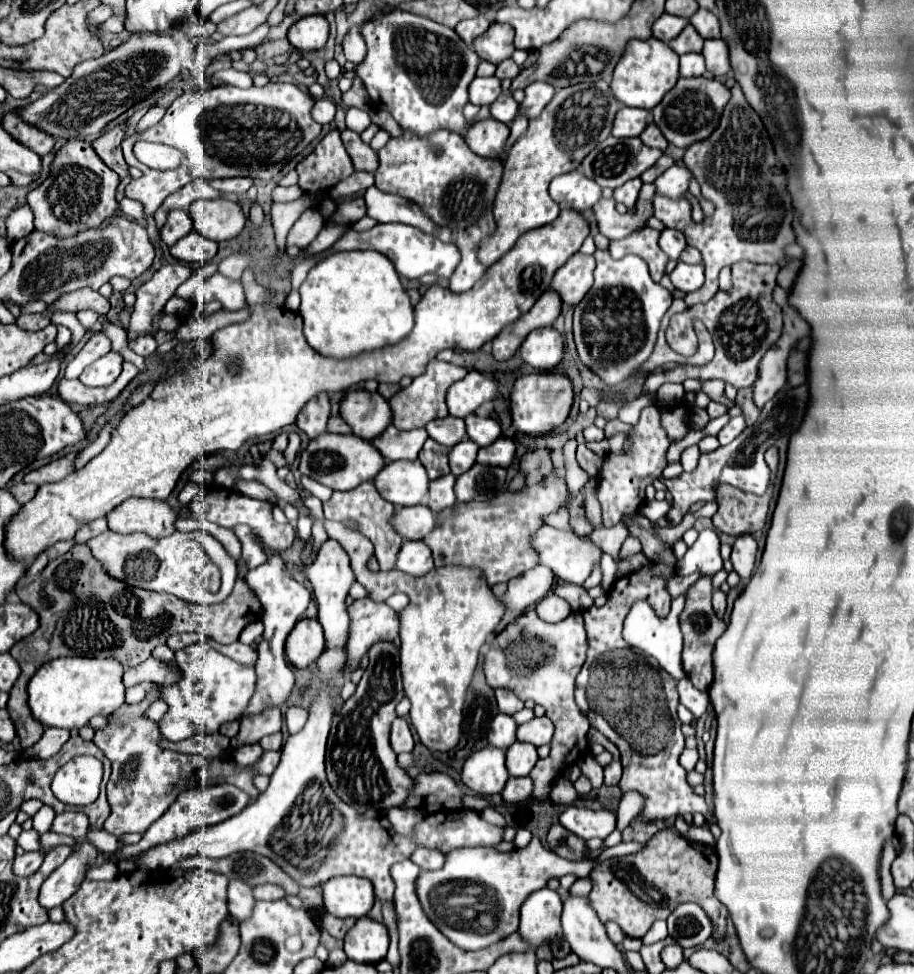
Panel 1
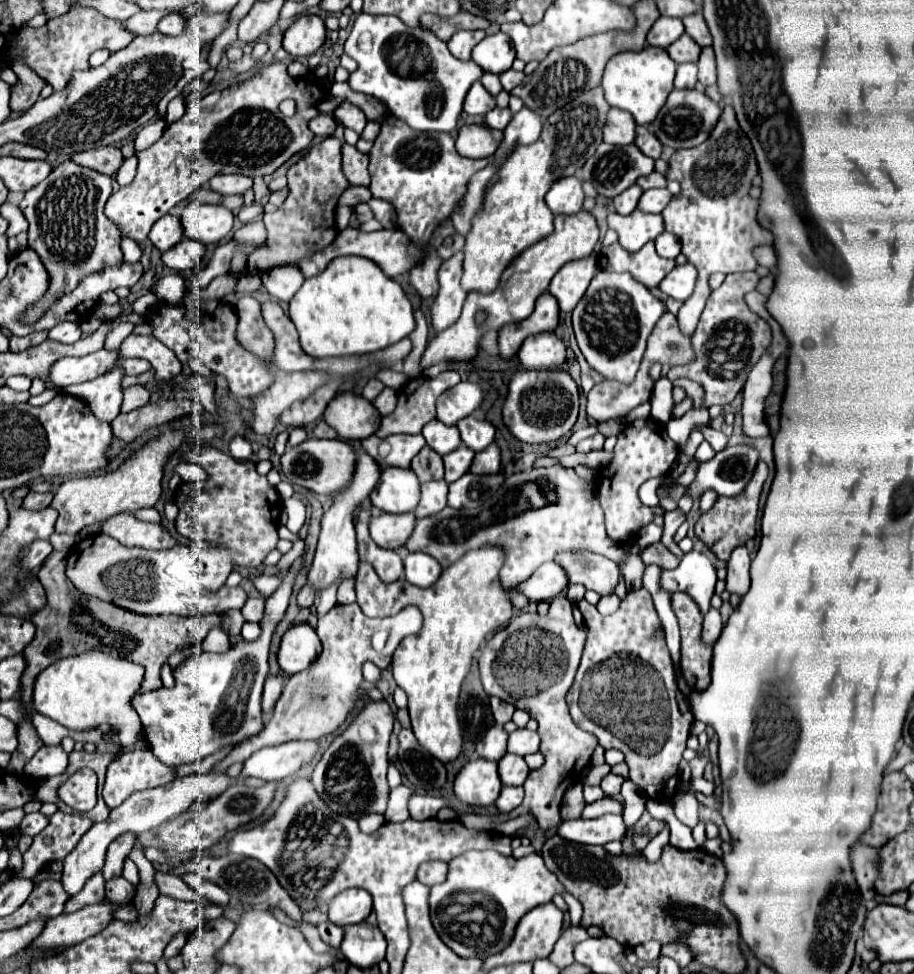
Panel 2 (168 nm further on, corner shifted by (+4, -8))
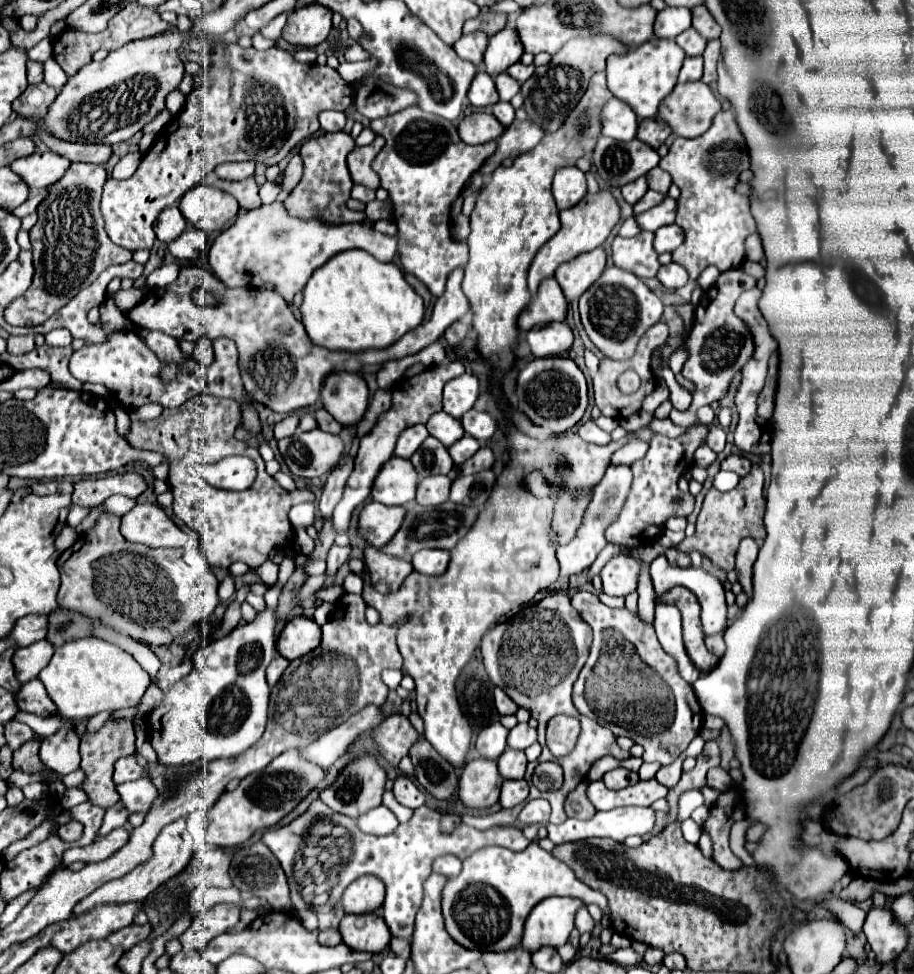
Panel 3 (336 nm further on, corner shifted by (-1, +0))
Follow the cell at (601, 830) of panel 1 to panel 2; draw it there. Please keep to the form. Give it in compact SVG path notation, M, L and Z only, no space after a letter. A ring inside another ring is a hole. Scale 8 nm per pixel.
M602 815L598 819L572 819L562 821L558 827L558 835L562 839L584 843L584 845L604 845L608 841L622 839L626 833L622 815Z

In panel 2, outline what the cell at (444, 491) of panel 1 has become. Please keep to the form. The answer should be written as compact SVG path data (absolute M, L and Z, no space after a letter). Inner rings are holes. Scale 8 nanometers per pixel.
M430 481L422 485L422 499L416 507L416 517L422 519L426 515L434 515L446 507L448 483L446 481Z

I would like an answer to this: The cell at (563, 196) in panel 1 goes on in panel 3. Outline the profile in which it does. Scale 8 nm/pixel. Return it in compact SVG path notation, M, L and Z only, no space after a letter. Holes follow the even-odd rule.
M559 167L553 177L553 197L557 201L557 209L569 209L577 205L587 193L585 173L577 167Z

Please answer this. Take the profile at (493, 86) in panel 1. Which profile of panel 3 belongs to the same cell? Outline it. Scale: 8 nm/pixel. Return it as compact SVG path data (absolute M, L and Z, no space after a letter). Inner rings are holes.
M485 71L477 73L471 87L469 87L469 101L475 107L491 107L499 101L497 89L495 89L495 81L491 75L487 75Z

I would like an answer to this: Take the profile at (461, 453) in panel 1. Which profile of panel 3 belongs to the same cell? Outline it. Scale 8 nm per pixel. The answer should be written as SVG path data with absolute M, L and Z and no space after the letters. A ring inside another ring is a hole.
M463 435L457 443L453 443L449 447L449 455L455 461L455 465L459 465L459 463L465 463L469 457L473 457L479 447L481 447L481 443L477 439L474 439L471 435Z

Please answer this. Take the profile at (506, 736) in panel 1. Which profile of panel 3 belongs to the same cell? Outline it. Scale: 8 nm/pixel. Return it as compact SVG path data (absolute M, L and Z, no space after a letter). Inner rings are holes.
M495 721L495 723L487 725L485 729L481 729L475 749L485 759L497 759L507 747L507 735L509 735L509 731L499 721Z

